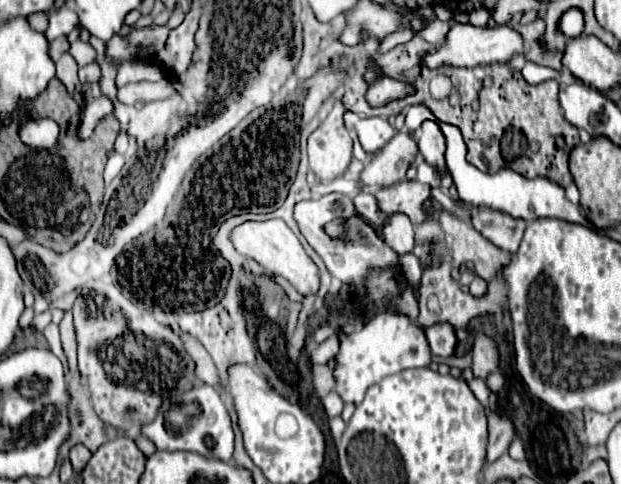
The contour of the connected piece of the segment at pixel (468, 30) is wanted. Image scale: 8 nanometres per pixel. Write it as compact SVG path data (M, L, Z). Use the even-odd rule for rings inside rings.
M453 22L447 42L437 48L435 52L425 56L425 64L429 68L437 68L443 64L451 64L451 66L479 66L479 64L493 64L493 62L509 62L513 56L523 54L525 52L525 44L523 44L523 36L509 26L497 26L497 28L477 28L473 24L459 24Z

